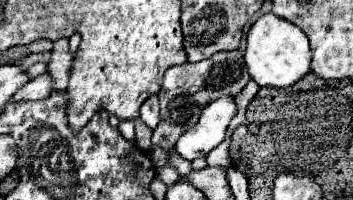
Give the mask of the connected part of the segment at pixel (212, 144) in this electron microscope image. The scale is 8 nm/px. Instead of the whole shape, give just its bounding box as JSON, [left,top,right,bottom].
[174,96,238,160]

